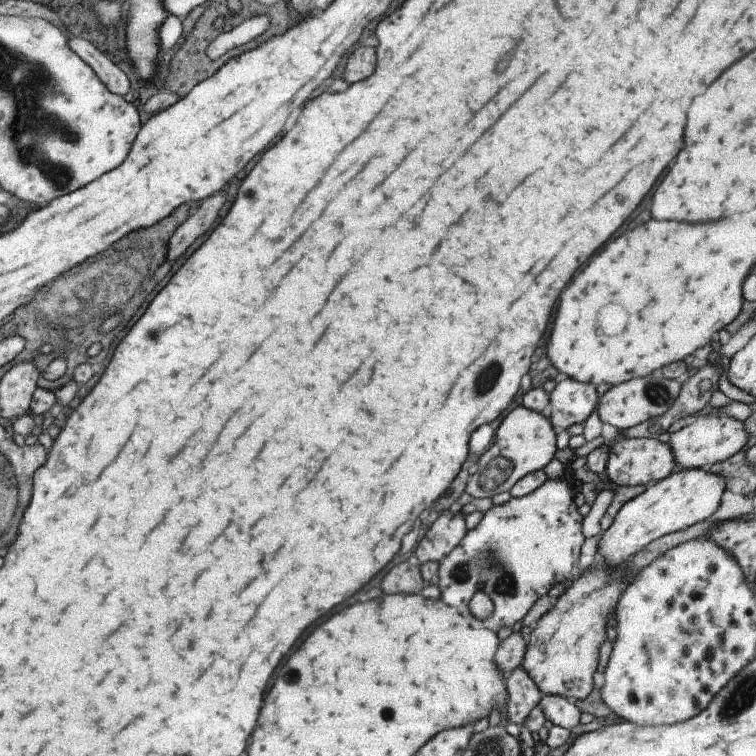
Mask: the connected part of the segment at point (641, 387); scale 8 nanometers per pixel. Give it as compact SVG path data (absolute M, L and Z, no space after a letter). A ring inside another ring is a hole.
M658 369L642 378L633 378L612 386L600 398L600 403L597 404L597 411L600 415L600 420L603 423L612 424L618 430L623 430L627 433L633 431L633 428L641 422L653 419L658 415L664 414L678 398L681 389L681 382L674 379L667 379L663 375L663 370Z

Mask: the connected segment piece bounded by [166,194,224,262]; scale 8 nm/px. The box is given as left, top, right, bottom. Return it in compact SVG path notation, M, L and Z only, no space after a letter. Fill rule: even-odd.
M216 194L212 198L206 198L200 208L196 210L196 214L192 214L169 239L167 244L167 260L174 262L180 258L200 236L204 236L206 232L210 232L218 220L220 208L224 206L224 196Z

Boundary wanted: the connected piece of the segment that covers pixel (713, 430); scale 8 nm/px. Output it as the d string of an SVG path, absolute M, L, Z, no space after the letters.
M717 411L707 415L697 415L692 424L687 424L677 432L671 433L668 443L673 452L674 463L678 462L678 466L684 469L707 469L740 452L746 446L748 437L749 434L742 421Z

